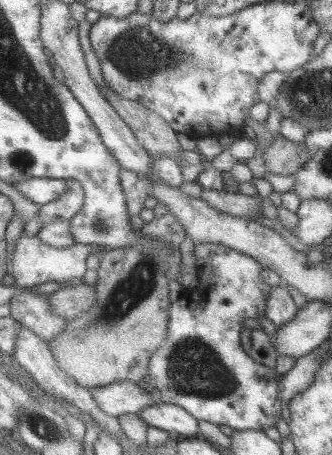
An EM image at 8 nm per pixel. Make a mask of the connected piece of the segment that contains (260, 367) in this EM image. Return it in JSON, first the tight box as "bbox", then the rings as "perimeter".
{"bbox":[149,242,280,431],"perimeter":[[[202,242],[196,245],[196,258],[198,258],[198,266],[196,266],[196,275],[200,278],[200,284],[196,288],[184,292],[178,299],[173,301],[172,308],[170,309],[170,330],[166,343],[153,355],[153,359],[150,360],[149,367],[149,386],[153,387],[160,400],[165,403],[173,403],[177,406],[182,406],[187,412],[190,412],[196,419],[213,423],[214,425],[226,425],[233,430],[258,430],[263,431],[270,426],[276,426],[276,402],[279,401],[280,393],[280,379],[279,375],[275,373],[275,370],[266,367],[264,364],[259,364],[252,358],[252,356],[246,353],[246,350],[242,347],[241,335],[244,331],[244,320],[246,318],[258,318],[261,315],[266,316],[266,309],[268,304],[268,298],[270,298],[270,291],[272,287],[270,284],[266,284],[262,280],[262,271],[264,270],[262,264],[252,256],[240,252],[238,249],[230,248],[228,245],[222,243]]]}

